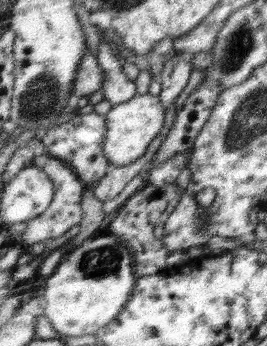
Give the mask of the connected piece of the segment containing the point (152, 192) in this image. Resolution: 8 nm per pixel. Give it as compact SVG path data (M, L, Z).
M150 182L146 183L127 199L117 213L107 221L105 232L123 239L123 242L129 244L130 248L133 249L133 253L136 253L135 268L137 277L156 274L166 266L165 259L169 255L168 249L165 244L161 243L161 240L155 238L153 228L160 221L161 213L164 212L171 195L177 189L176 185L176 183L172 183L161 189Z

